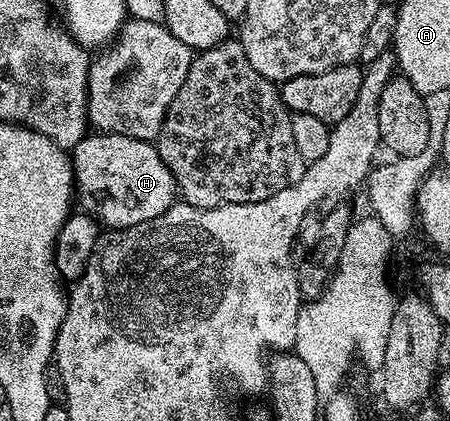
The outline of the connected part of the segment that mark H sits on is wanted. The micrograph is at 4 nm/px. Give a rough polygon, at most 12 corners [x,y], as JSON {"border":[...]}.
{"border":[[82,135],[80,206],[109,230],[166,212],[177,183],[150,142]]}

